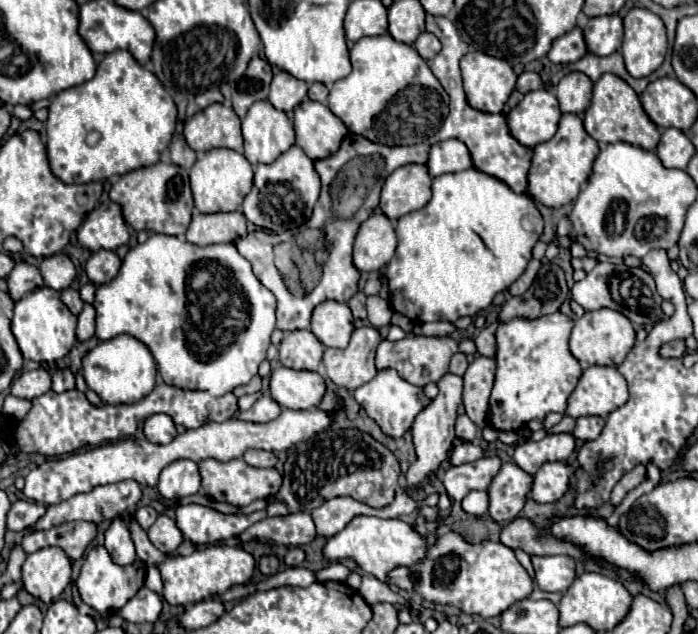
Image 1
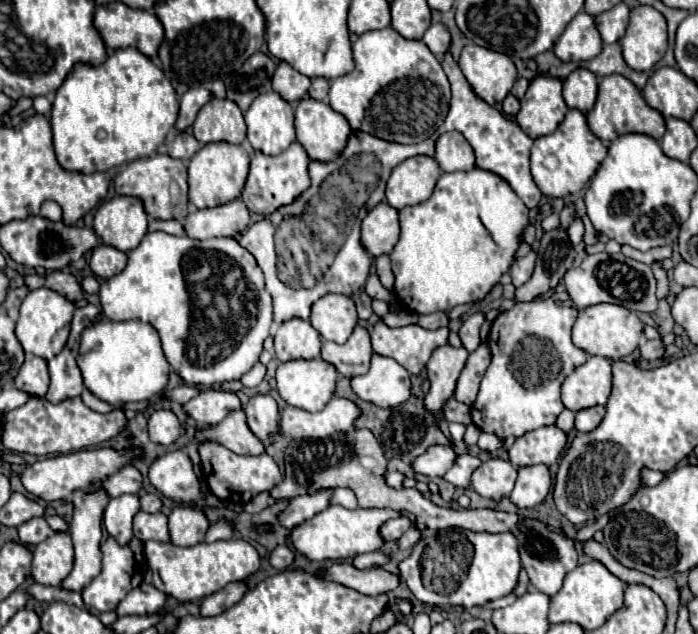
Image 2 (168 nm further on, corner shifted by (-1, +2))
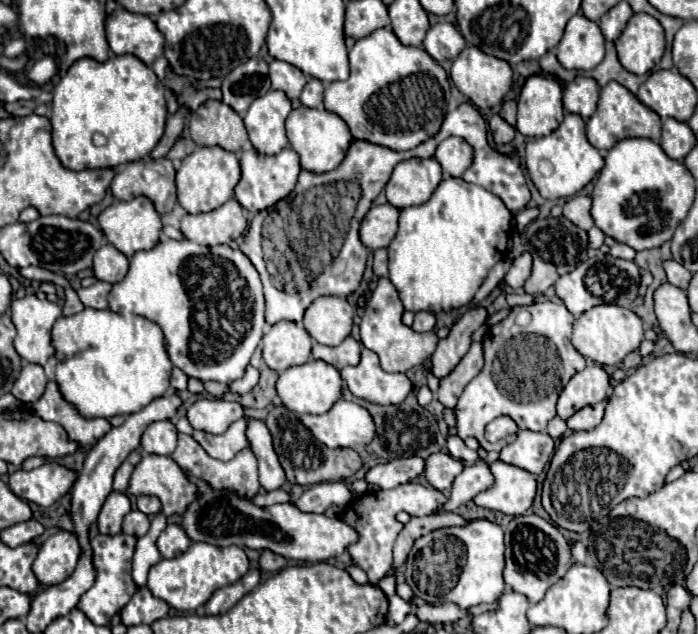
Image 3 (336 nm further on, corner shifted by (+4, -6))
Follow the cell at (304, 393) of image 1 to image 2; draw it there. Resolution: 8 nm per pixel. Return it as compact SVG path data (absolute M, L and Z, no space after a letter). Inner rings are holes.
M289 360L277 368L277 392L279 396L301 410L317 412L333 398L337 370L317 360Z

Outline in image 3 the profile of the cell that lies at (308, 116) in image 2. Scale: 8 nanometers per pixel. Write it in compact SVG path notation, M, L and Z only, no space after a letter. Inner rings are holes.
M294 108L286 118L286 134L292 148L300 156L300 166L310 172L330 172L340 166L346 156L346 150L352 142L352 134L348 132L348 124L340 120L340 116L324 110L324 108Z

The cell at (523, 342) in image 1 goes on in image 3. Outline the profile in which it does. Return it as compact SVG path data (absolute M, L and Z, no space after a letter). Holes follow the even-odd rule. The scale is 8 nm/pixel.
M534 302L530 306L512 308L506 320L488 328L482 340L486 364L482 372L464 388L454 408L458 436L474 436L484 450L500 452L516 436L506 436L492 444L484 438L484 426L502 414L512 416L520 430L546 432L546 424L556 416L556 400L560 390L576 372L586 368L586 358L570 342L572 326L574 316L564 304ZM520 310L528 310L532 314L528 326L516 324L516 314Z

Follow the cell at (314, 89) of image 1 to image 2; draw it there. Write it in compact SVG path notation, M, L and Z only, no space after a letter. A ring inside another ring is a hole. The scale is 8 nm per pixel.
M313 78L309 96L315 100L327 100L327 94L329 94L329 82L325 78Z

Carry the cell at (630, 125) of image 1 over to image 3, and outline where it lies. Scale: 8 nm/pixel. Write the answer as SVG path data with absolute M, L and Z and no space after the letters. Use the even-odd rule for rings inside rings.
M608 82L600 90L600 100L598 100L598 110L596 114L588 120L586 124L586 136L588 142L598 148L598 150L610 150L614 142L624 140L624 138L650 138L654 142L660 142L660 116L644 106L632 92L628 92L622 84Z

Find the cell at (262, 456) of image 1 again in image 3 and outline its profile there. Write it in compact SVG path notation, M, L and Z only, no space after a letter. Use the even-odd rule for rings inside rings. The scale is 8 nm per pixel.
M240 418L222 434L208 434L204 430L194 430L192 438L216 460L232 460L242 448L248 446L246 420Z

